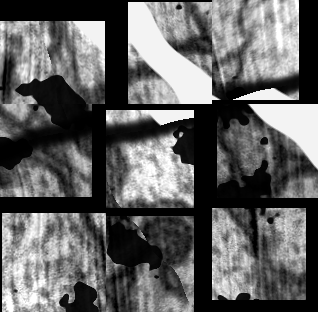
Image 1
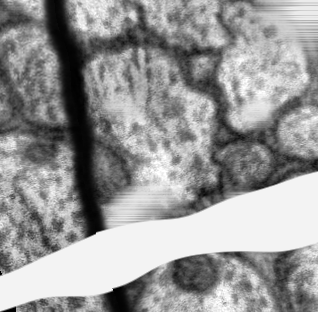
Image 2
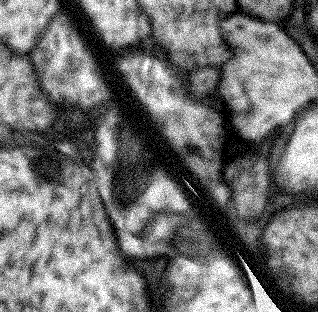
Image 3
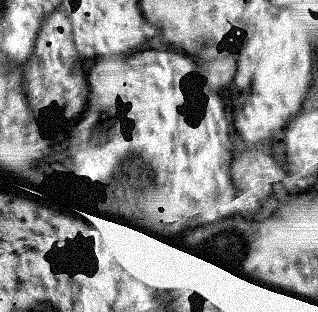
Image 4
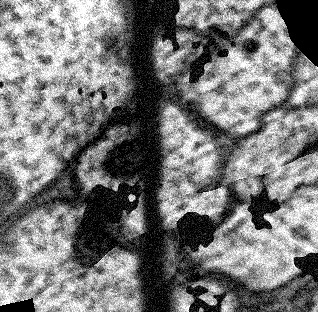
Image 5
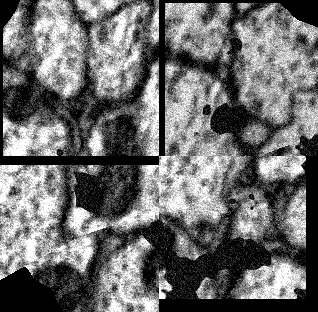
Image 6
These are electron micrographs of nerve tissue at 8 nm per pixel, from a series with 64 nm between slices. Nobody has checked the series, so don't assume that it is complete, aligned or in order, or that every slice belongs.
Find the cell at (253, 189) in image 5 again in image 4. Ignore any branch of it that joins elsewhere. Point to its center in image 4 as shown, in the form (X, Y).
(221, 72)

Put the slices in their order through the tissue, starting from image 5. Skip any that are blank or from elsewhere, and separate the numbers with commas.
5, 2, 3, 6, 1, 4

